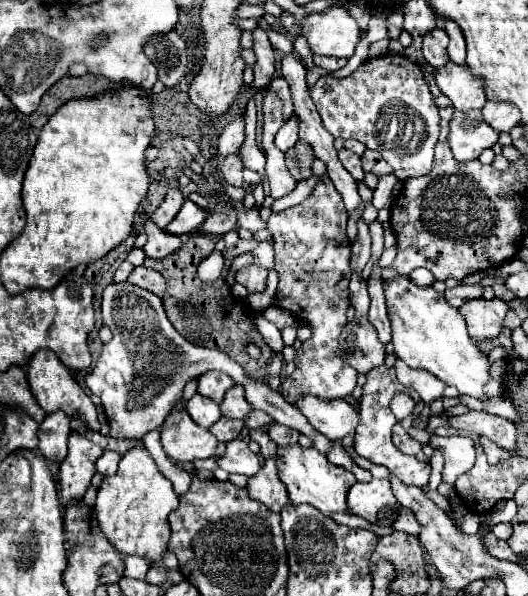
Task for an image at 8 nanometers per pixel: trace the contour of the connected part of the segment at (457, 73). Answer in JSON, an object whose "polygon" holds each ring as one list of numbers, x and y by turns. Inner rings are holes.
{"polygon":[[447,62,445,66,437,68,435,72,435,82,439,90,453,102,453,106,461,112,473,110,473,108,483,108,485,106,485,94,483,94,483,84,479,78,471,74,465,66,459,66,455,62]]}

